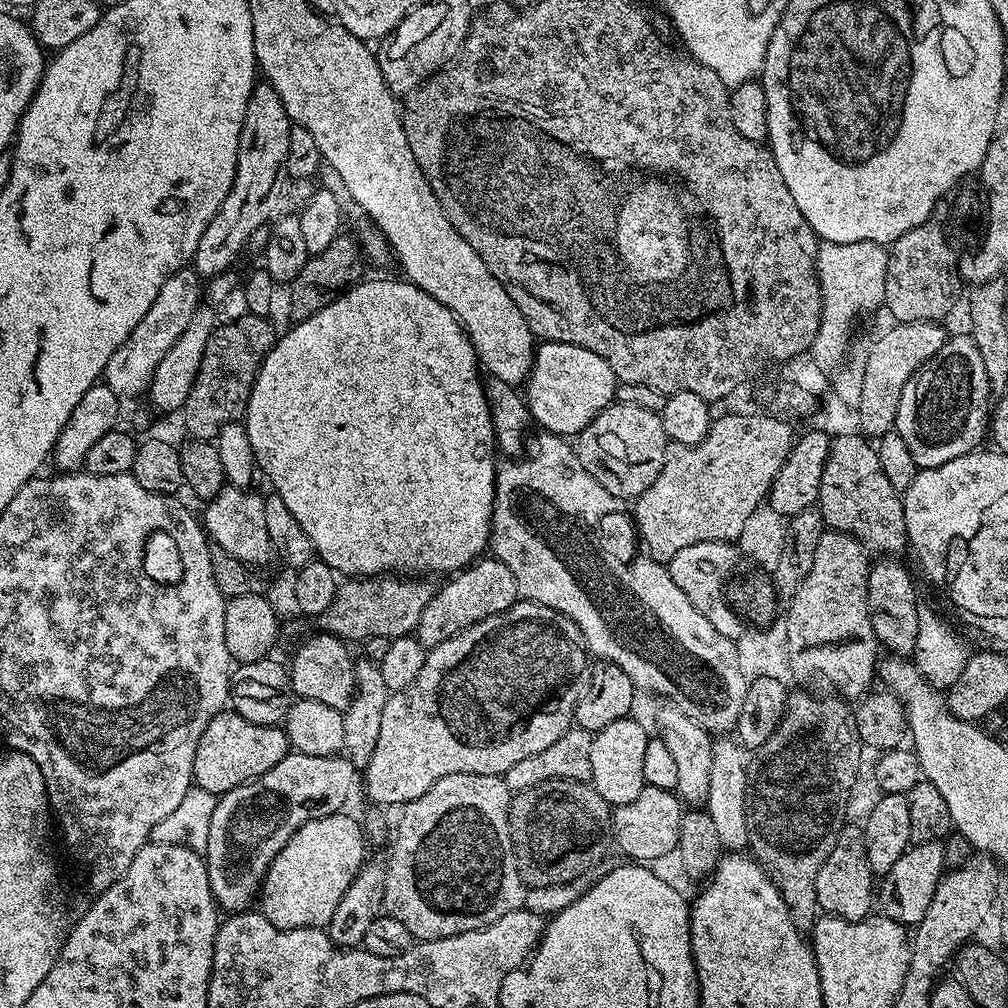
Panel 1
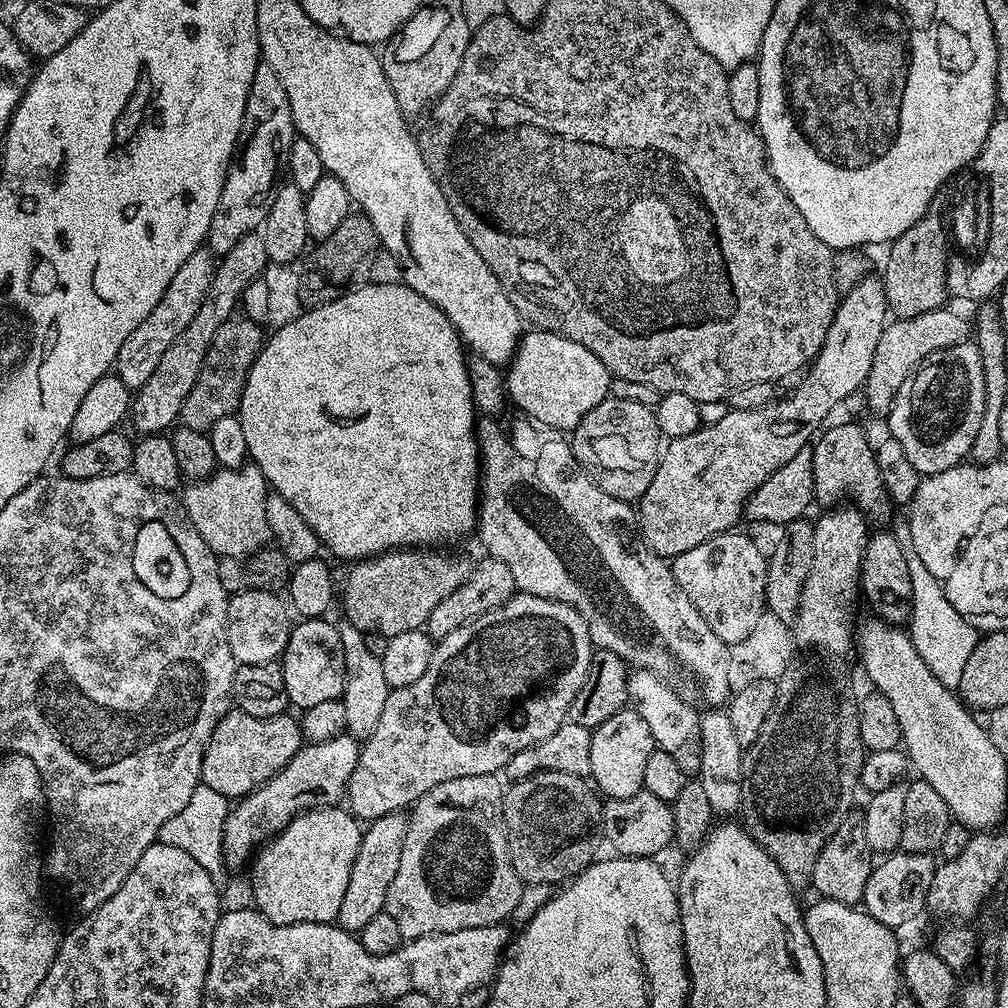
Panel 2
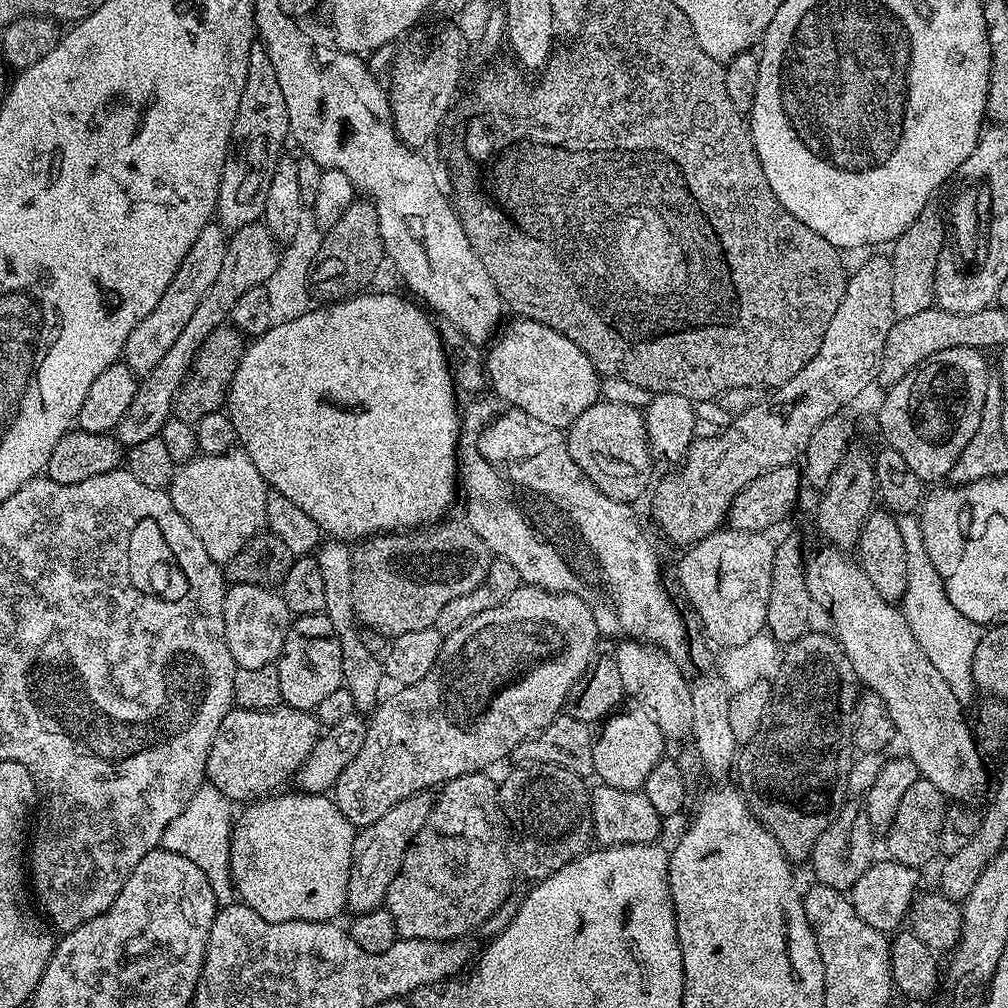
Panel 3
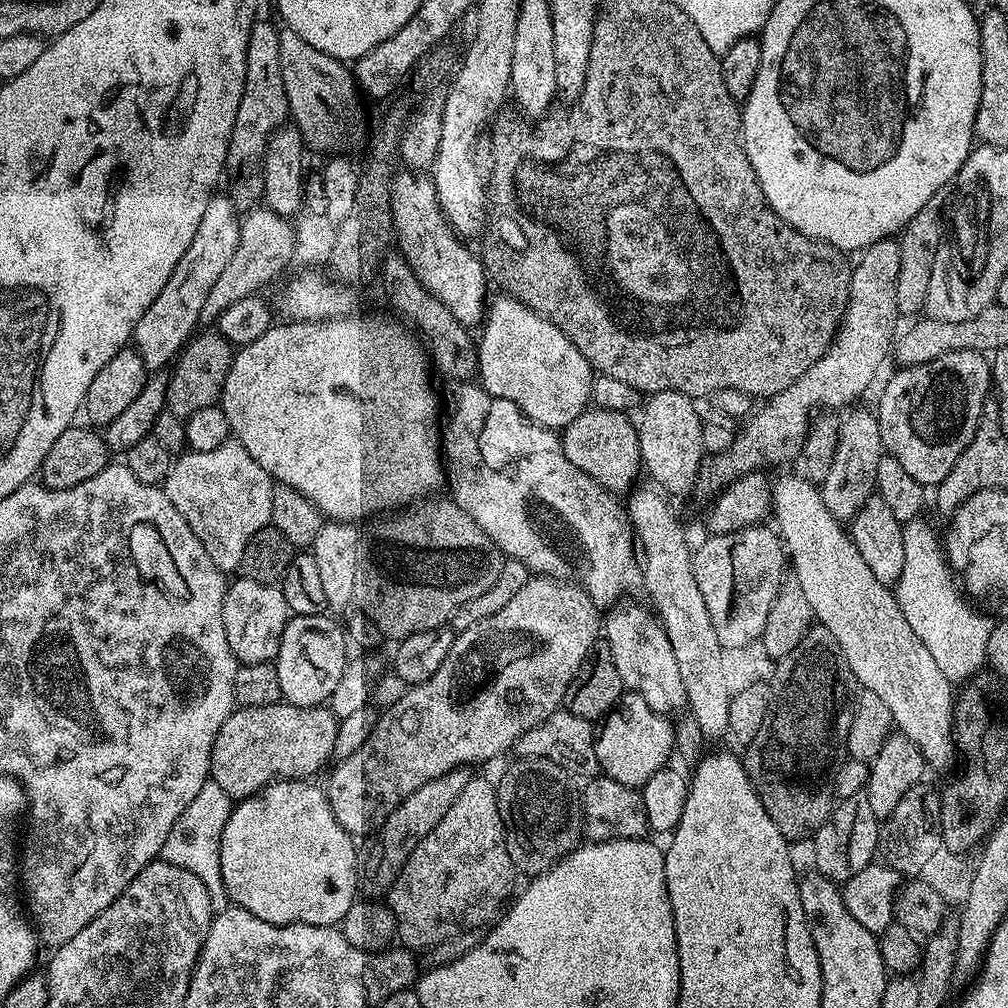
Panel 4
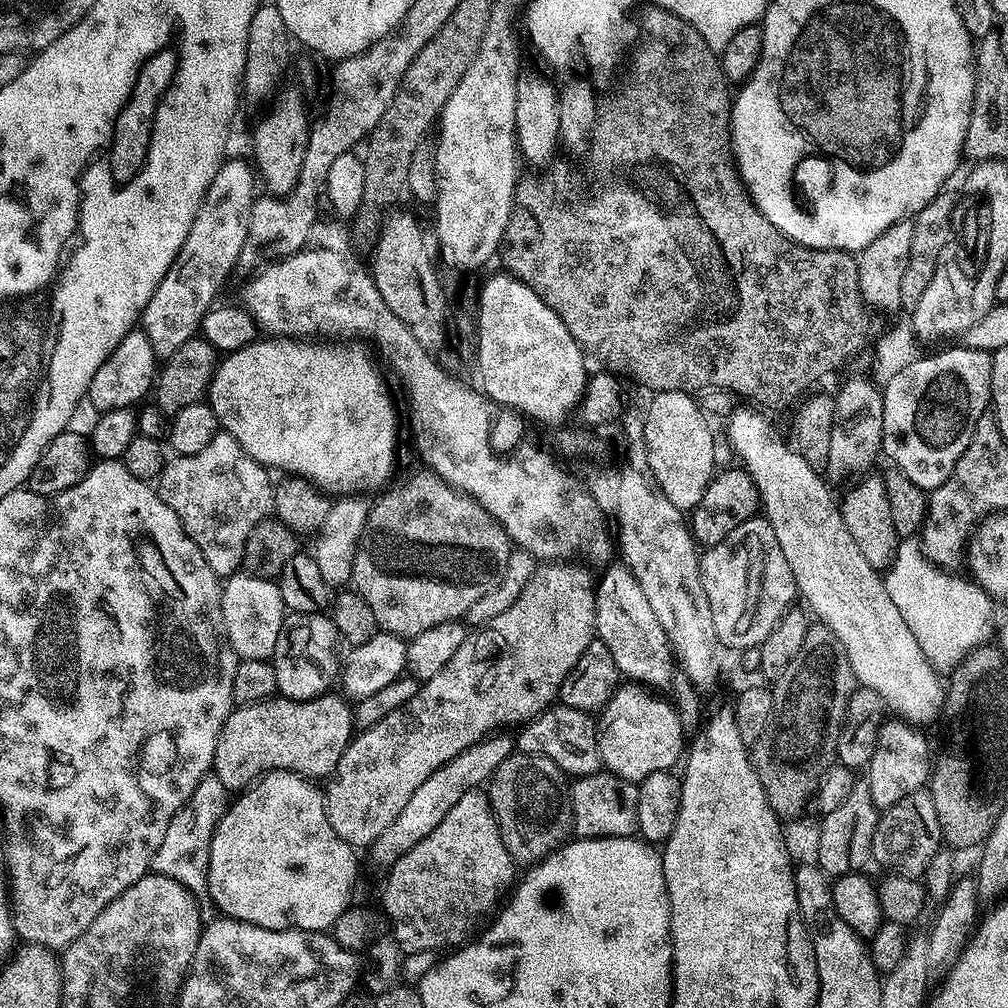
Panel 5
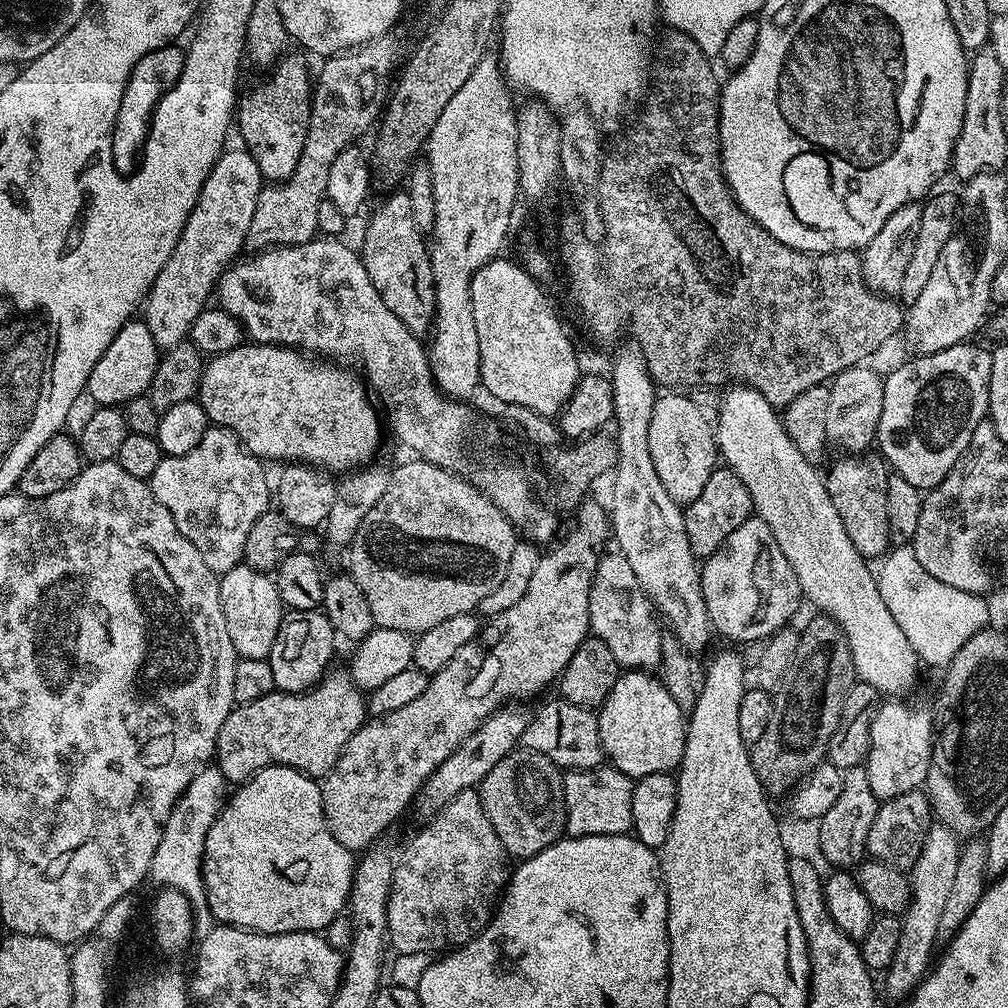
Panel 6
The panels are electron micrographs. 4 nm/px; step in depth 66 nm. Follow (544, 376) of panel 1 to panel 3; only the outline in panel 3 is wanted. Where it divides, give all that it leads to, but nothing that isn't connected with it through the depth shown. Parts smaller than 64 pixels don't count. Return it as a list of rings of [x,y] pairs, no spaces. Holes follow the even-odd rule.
[[[512,318],[507,324],[508,321],[486,352],[491,391],[496,391],[495,395],[501,401],[504,399],[505,405],[539,418],[546,426],[571,428],[589,406],[601,399],[602,377],[592,365],[592,359],[574,346],[570,338],[550,330],[550,326],[542,322]]]

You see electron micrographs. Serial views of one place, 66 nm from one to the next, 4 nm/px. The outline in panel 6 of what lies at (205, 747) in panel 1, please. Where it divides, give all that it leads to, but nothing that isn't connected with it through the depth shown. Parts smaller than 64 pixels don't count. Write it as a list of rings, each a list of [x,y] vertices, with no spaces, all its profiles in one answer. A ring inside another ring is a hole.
[[[329,671],[324,679],[306,692],[281,692],[266,694],[249,704],[236,704],[232,713],[222,722],[216,739],[215,767],[222,770],[229,785],[239,786],[263,768],[280,764],[284,768],[296,768],[313,778],[323,778],[331,772],[346,742],[366,722],[366,696],[355,679],[347,671]]]

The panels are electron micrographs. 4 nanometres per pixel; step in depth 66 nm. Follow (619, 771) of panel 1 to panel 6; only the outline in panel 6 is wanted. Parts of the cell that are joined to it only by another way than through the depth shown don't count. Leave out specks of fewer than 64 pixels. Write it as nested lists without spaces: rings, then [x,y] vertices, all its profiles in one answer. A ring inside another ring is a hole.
[[[624,670],[598,709],[598,734],[607,763],[622,774],[639,778],[659,772],[675,773],[684,757],[686,715],[678,708],[659,675],[648,670]]]

